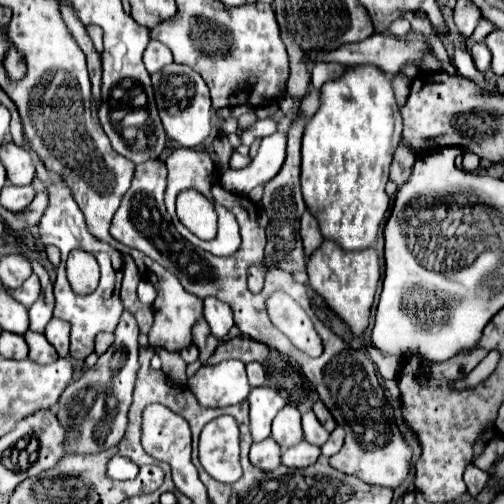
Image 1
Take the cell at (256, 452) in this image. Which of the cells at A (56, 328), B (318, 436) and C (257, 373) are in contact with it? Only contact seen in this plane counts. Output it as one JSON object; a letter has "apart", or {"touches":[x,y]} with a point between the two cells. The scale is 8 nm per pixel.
{"A":"apart","B":"apart","C":"apart"}

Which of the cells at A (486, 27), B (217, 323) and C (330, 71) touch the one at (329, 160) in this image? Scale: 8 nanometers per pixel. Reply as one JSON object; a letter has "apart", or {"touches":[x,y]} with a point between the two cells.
{"A":"apart","B":"apart","C":{"touches":[334,79]}}

